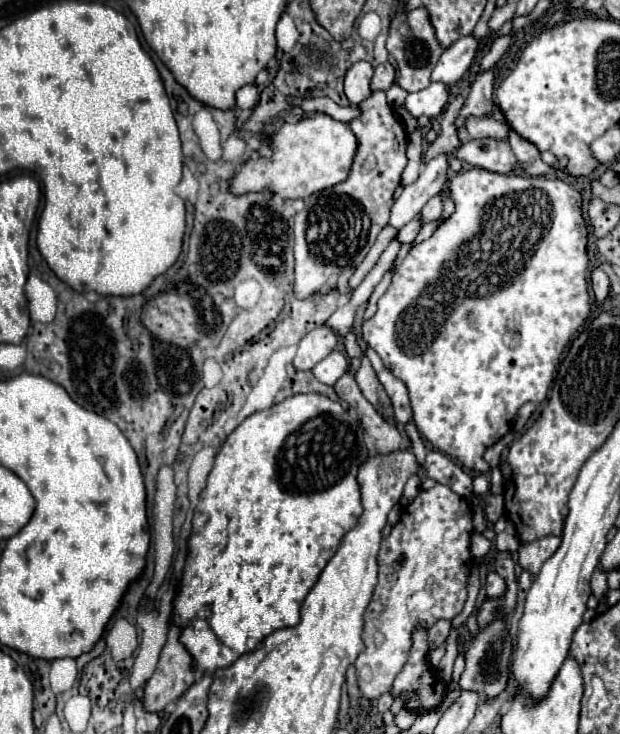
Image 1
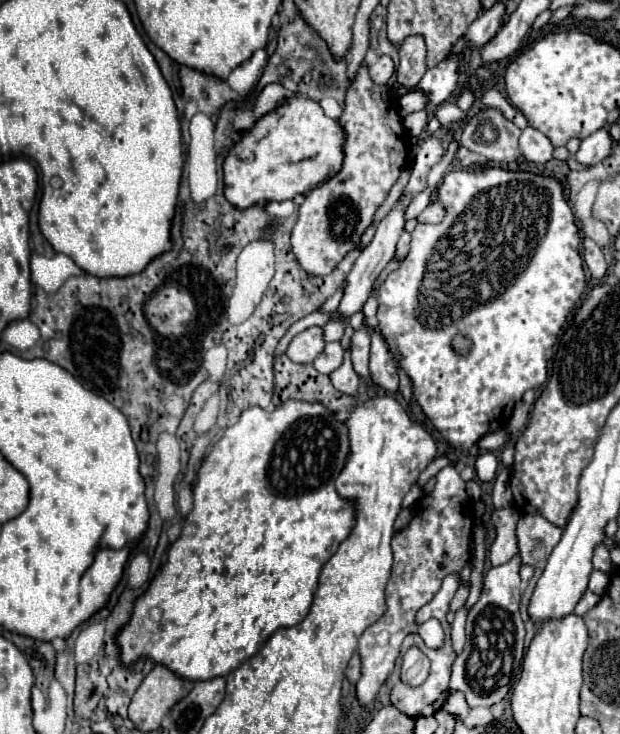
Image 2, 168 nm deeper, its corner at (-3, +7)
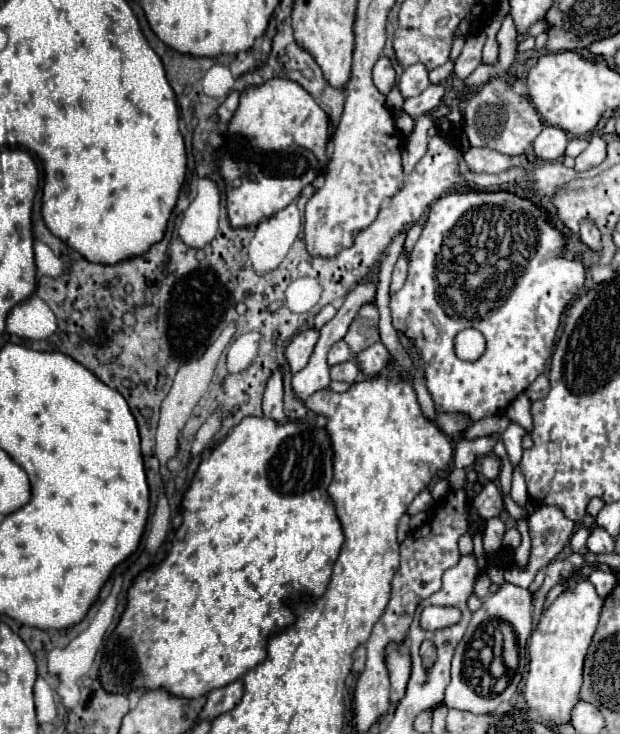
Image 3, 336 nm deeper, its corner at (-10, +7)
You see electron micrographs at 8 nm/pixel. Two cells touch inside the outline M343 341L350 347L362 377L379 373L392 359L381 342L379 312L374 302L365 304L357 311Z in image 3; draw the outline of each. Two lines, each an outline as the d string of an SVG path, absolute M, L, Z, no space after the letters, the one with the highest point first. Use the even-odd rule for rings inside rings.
M374 302L365 304L360 311L357 311L343 341L348 344L352 354L381 342L379 312Z
M382 342L374 343L363 351L353 354L353 361L359 367L362 377L375 375L386 367L389 360L392 359L391 353L386 349Z

